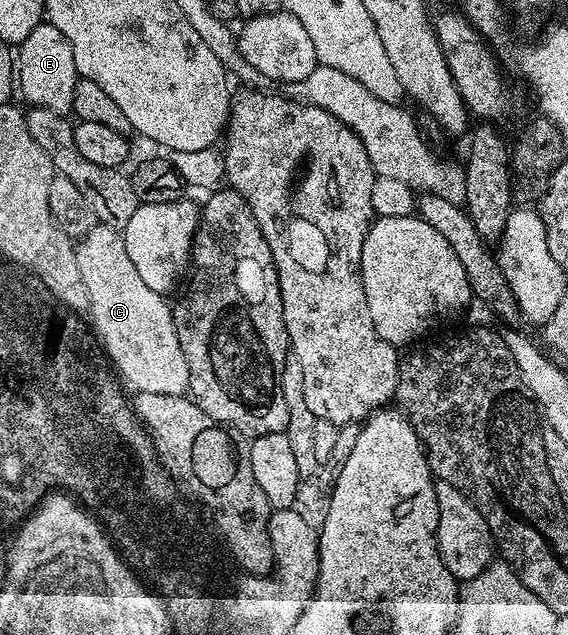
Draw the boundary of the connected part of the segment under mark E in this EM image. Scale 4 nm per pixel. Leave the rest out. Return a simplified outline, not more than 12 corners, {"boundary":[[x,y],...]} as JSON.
{"boundary":[[43,20],[16,50],[31,107],[65,115],[79,80],[72,44]]}

